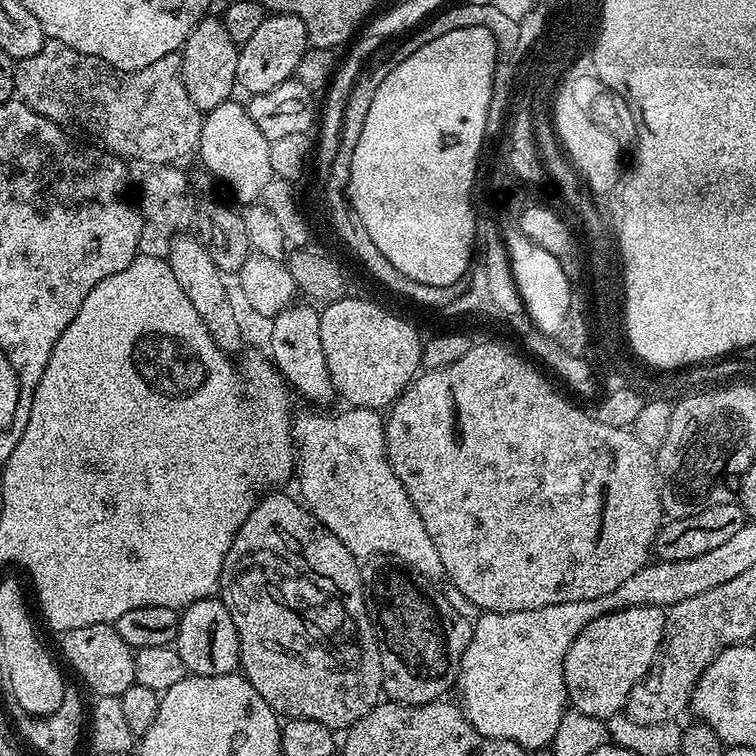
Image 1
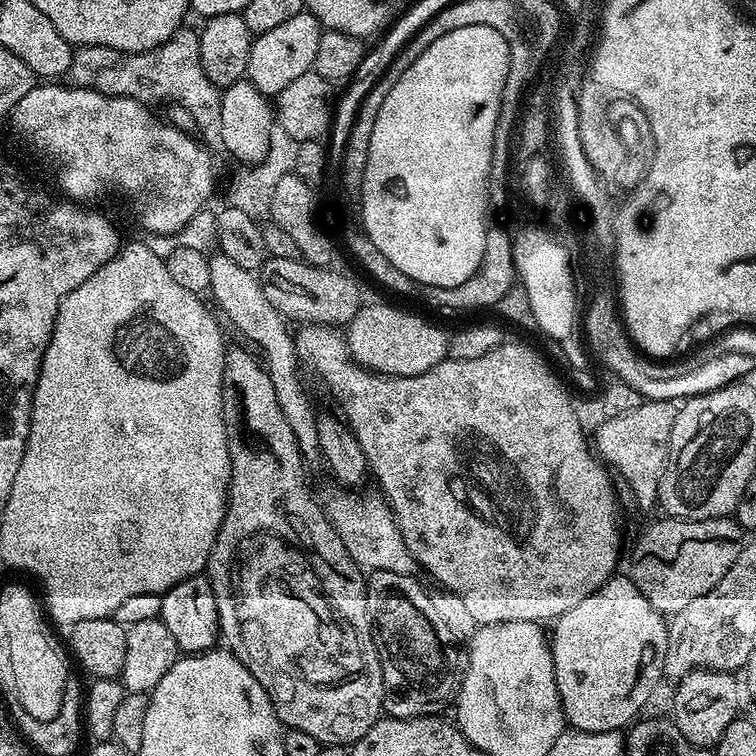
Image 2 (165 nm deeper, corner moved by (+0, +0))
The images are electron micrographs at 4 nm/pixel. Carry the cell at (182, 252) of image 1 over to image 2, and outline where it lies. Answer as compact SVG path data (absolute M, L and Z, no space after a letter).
M246 347L244 351L232 352L232 356L226 358L224 374L222 418L224 444L228 447L232 459L232 481L228 487L228 508L224 512L222 526L216 535L206 569L206 575L214 590L214 602L220 619L220 636L228 651L240 659L242 666L246 666L250 674L254 674L254 678L258 678L262 690L266 690L274 706L276 717L280 719L285 729L303 730L304 733L318 738L321 746L351 746L362 738L362 734L366 734L366 730L370 730L370 726L374 726L376 721L381 719L384 707L384 675L380 655L376 652L376 641L372 639L372 624L368 621L366 606L368 589L365 573L351 560L346 546L332 528L321 505L316 505L316 500L312 497L307 482L304 481L306 468L302 463L300 447L294 438L294 430L290 430L286 414L282 414L278 406L274 382L270 382L267 368L263 367L261 361Z

